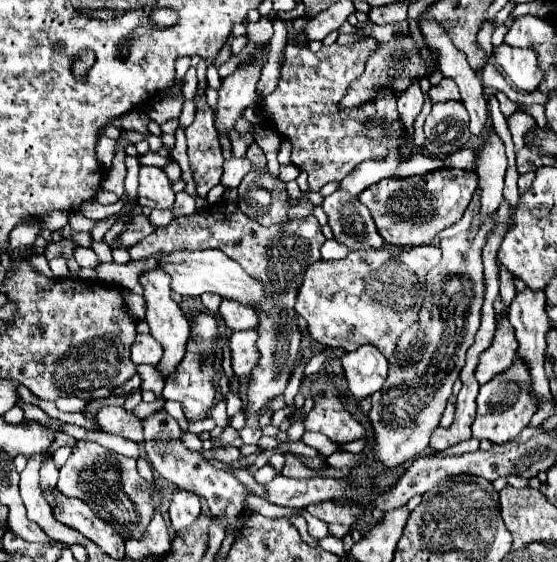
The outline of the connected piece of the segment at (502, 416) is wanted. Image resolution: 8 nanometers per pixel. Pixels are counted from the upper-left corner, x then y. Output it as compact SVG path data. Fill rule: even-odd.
M516 355L508 371L494 377L486 385L480 385L478 413L476 413L476 421L472 425L472 433L478 439L490 439L492 443L506 443L512 437L516 437L518 431L522 431L530 423L530 419L536 411L538 411L538 399L534 397L532 387L530 387L528 367L522 361L522 357Z

